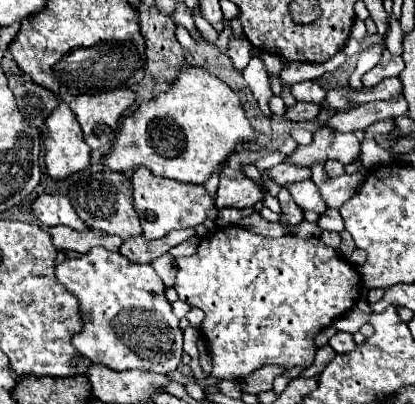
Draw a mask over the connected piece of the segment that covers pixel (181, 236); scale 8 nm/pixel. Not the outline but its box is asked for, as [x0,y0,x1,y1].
[119,229,195,263]

